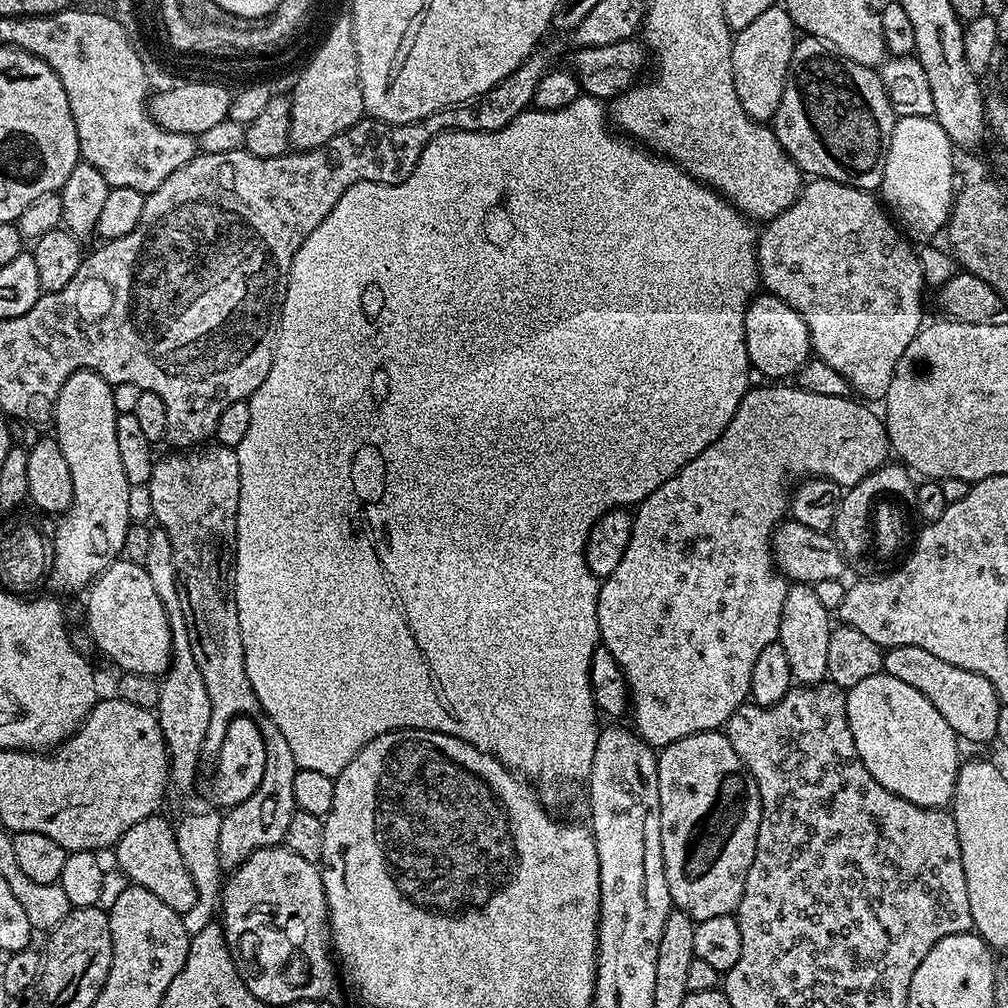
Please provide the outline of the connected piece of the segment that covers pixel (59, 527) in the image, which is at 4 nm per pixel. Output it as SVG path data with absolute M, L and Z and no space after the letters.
M85 368L81 372L70 374L56 399L54 417L54 438L60 444L70 466L70 478L74 482L72 504L67 512L59 517L56 524L56 537L50 540L50 582L60 592L76 592L87 589L92 581L104 572L123 553L126 542L126 530L132 516L132 496L126 474L122 470L122 458L118 458L118 434L113 385L108 384L98 375Z

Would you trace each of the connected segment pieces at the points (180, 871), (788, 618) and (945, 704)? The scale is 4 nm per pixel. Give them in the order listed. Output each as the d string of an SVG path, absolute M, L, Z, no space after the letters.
M157 814L130 826L130 830L114 846L116 862L126 879L135 887L150 890L150 894L162 898L170 910L183 914L195 906L196 890L190 871L183 865L181 851L178 850L176 830L173 821L163 820Z
M793 583L786 594L786 606L782 608L782 622L780 623L779 643L782 650L786 650L786 659L790 661L790 674L797 685L807 686L809 684L823 684L828 680L826 670L826 653L830 642L830 634L834 627L834 620L830 617L830 610L822 606L815 587L810 584Z
M894 646L887 649L882 672L883 675L898 678L898 682L914 686L918 694L926 694L934 710L938 710L938 714L950 722L961 741L969 740L972 744L995 741L998 710L1002 705L994 686L982 678L982 674L962 670L962 666L950 666L950 662L942 662L942 658L930 654L930 650L922 650L922 646Z

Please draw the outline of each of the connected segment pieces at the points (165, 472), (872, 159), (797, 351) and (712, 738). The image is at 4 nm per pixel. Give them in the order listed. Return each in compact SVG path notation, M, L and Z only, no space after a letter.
M212 442L207 446L193 447L191 450L172 451L176 452L162 457L161 460L159 457L153 463L146 491L148 500L152 503L152 512L156 515L155 523L166 532L170 538L170 545L173 546L176 582L180 585L180 601L190 638L190 654L194 658L194 666L198 666L198 674L202 674L206 694L212 700L213 717L224 716L223 719L229 721L235 716L251 716L266 742L266 770L262 770L262 782L258 782L258 790L254 790L254 794L250 794L246 802L227 809L221 820L217 854L221 865L231 870L258 850L284 844L286 826L290 826L290 818L298 810L294 802L294 774L297 767L290 746L284 744L282 730L278 730L278 726L274 726L274 722L261 709L258 694L254 694L254 686L250 686L250 678L246 678L242 630L238 626L238 606L234 595L236 515L240 497L240 471L236 449L223 448L222 445Z
M797 39L782 102L774 117L774 131L801 173L849 184L864 192L879 189L897 119L875 69L837 55L821 40Z
M757 294L752 297L752 301L748 303L746 310L746 350L748 351L748 362L753 369L756 368L764 376L769 376L769 381L780 382L784 376L795 377L800 369L808 363L813 355L812 339L808 333L806 322L802 322L802 318L790 306L786 306L786 302L782 302L782 298L771 294Z
M723 731L699 732L686 738L678 738L678 742L670 742L658 752L658 794L660 795L660 829L662 830L662 858L666 870L666 886L670 886L670 898L679 911L684 912L694 922L706 918L731 916L742 902L742 890L746 882L746 874L750 874L750 866L754 862L756 843L758 842L758 826L762 822L762 802L758 794L758 786L748 772L748 767L738 758L738 750L730 746L727 735Z

